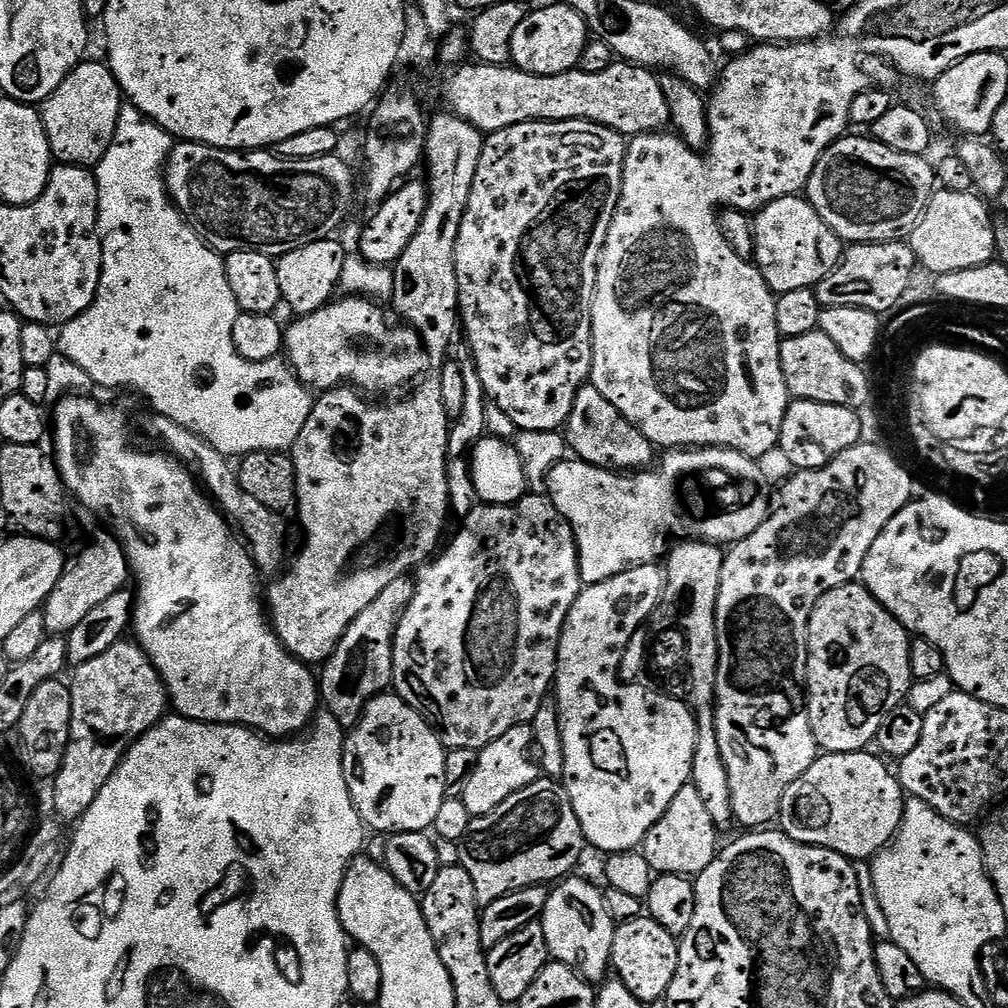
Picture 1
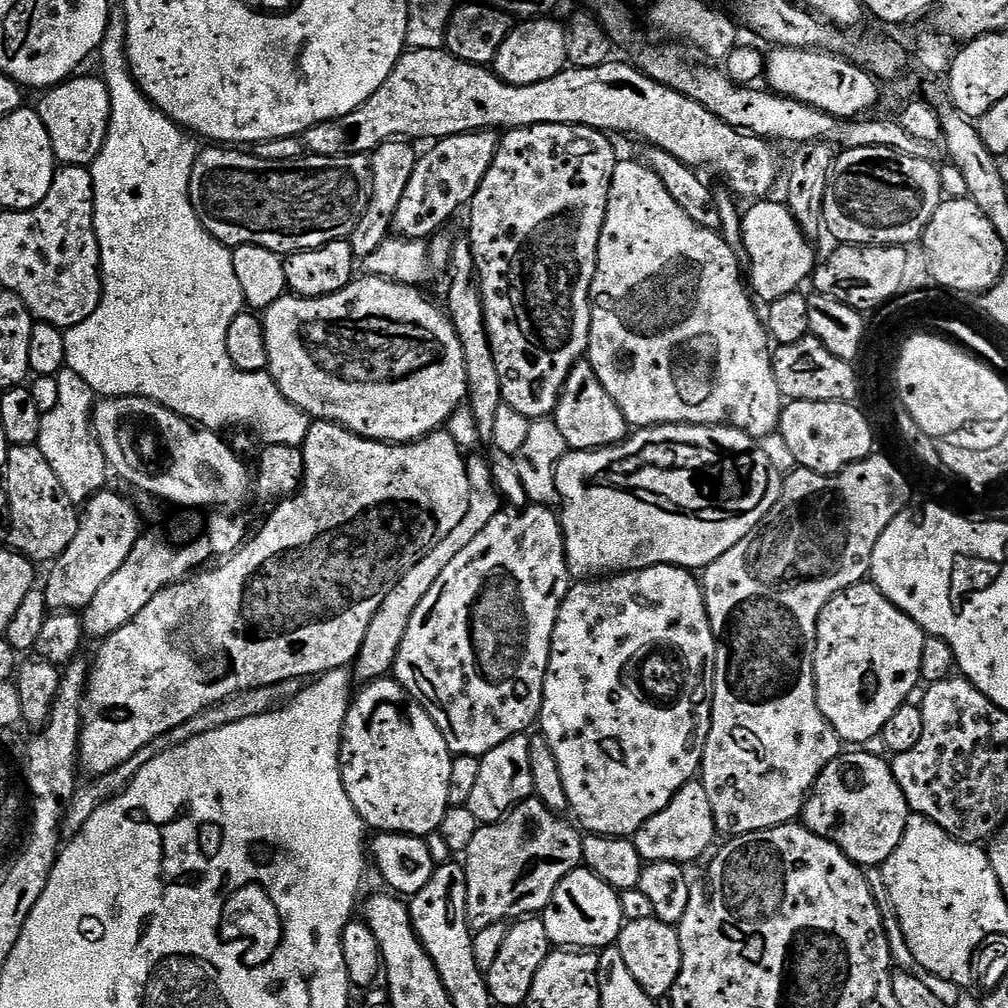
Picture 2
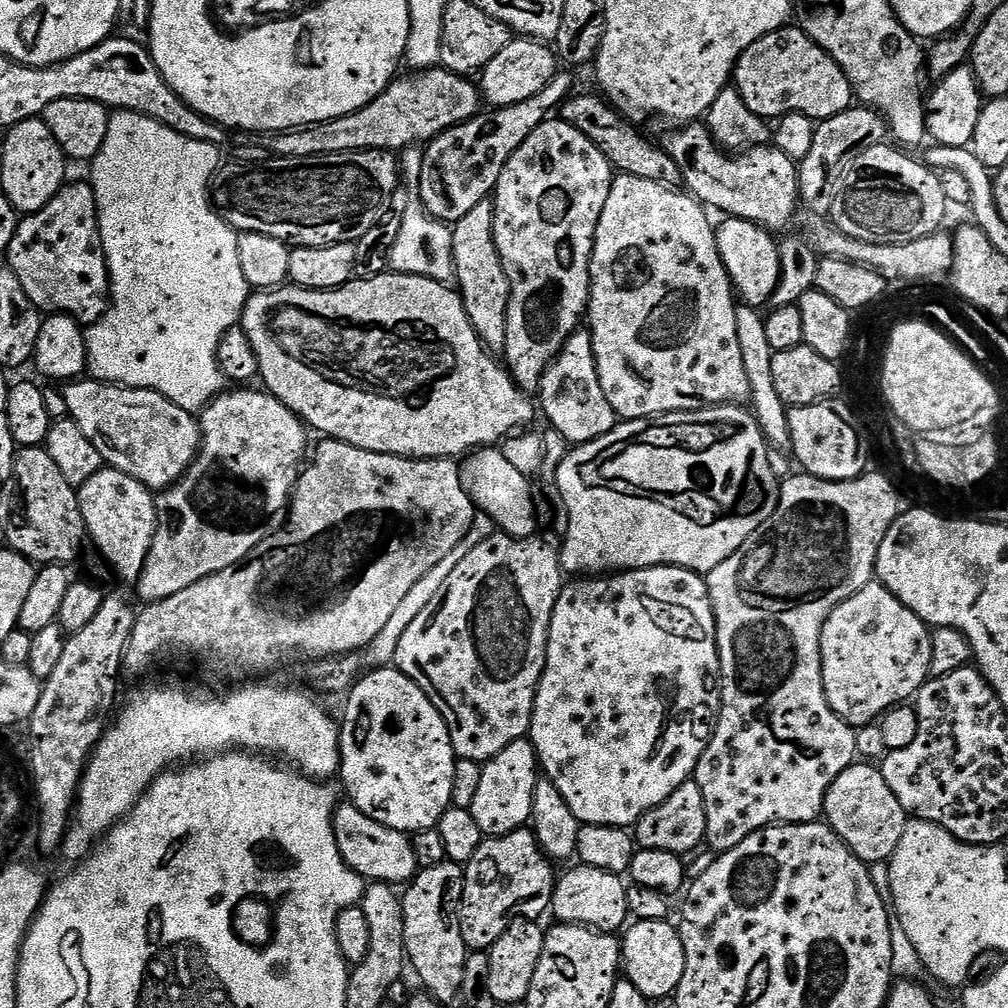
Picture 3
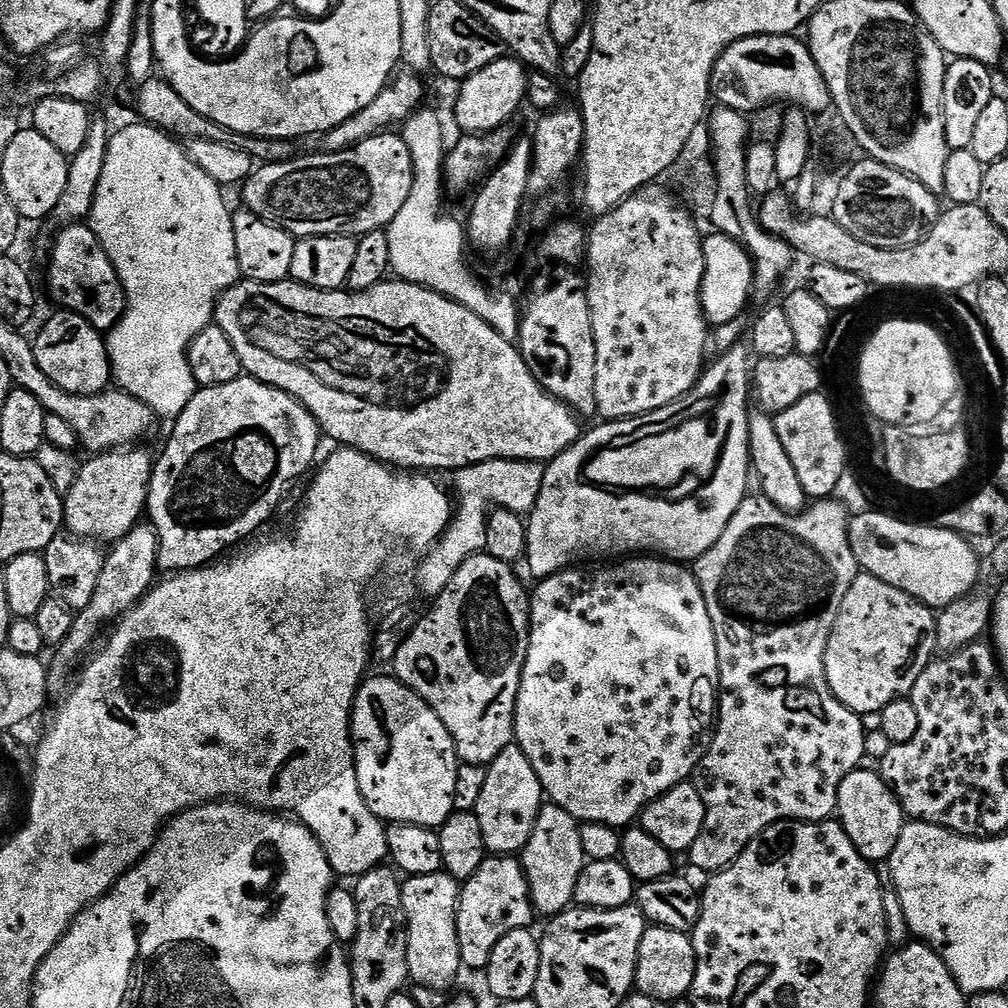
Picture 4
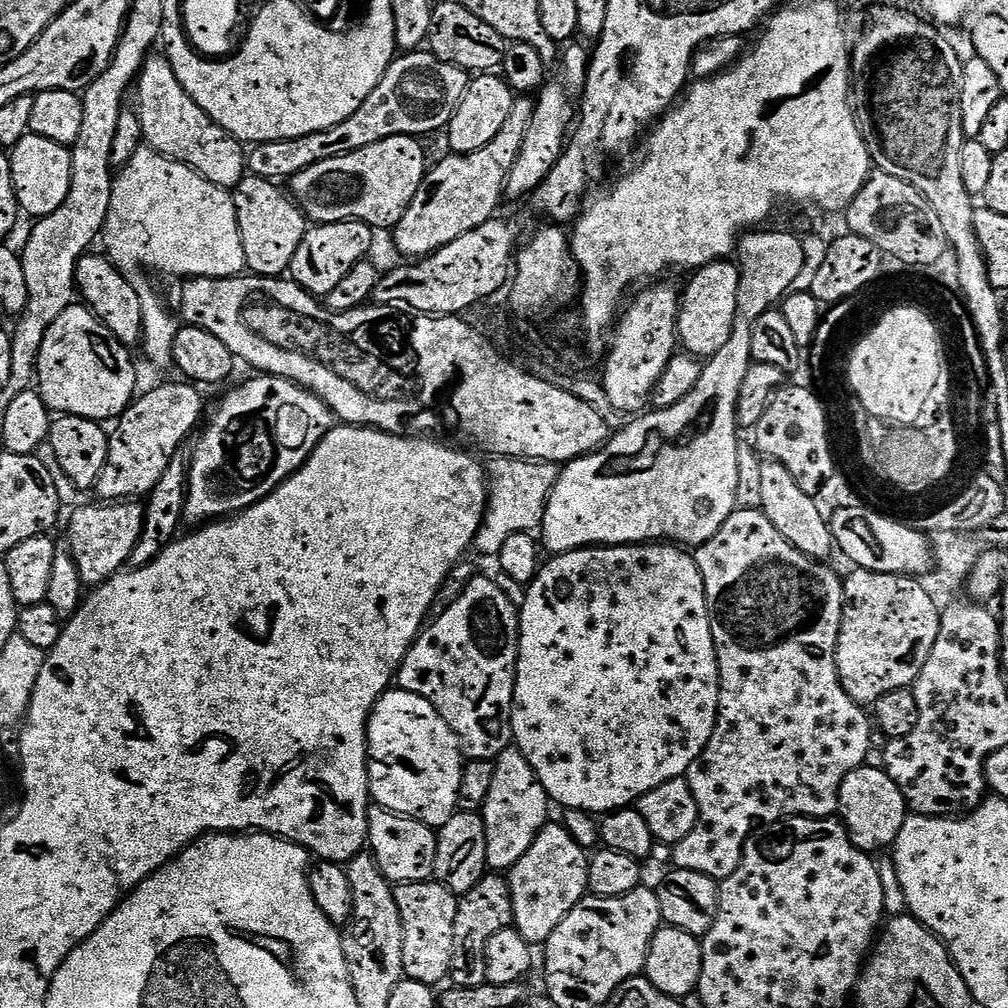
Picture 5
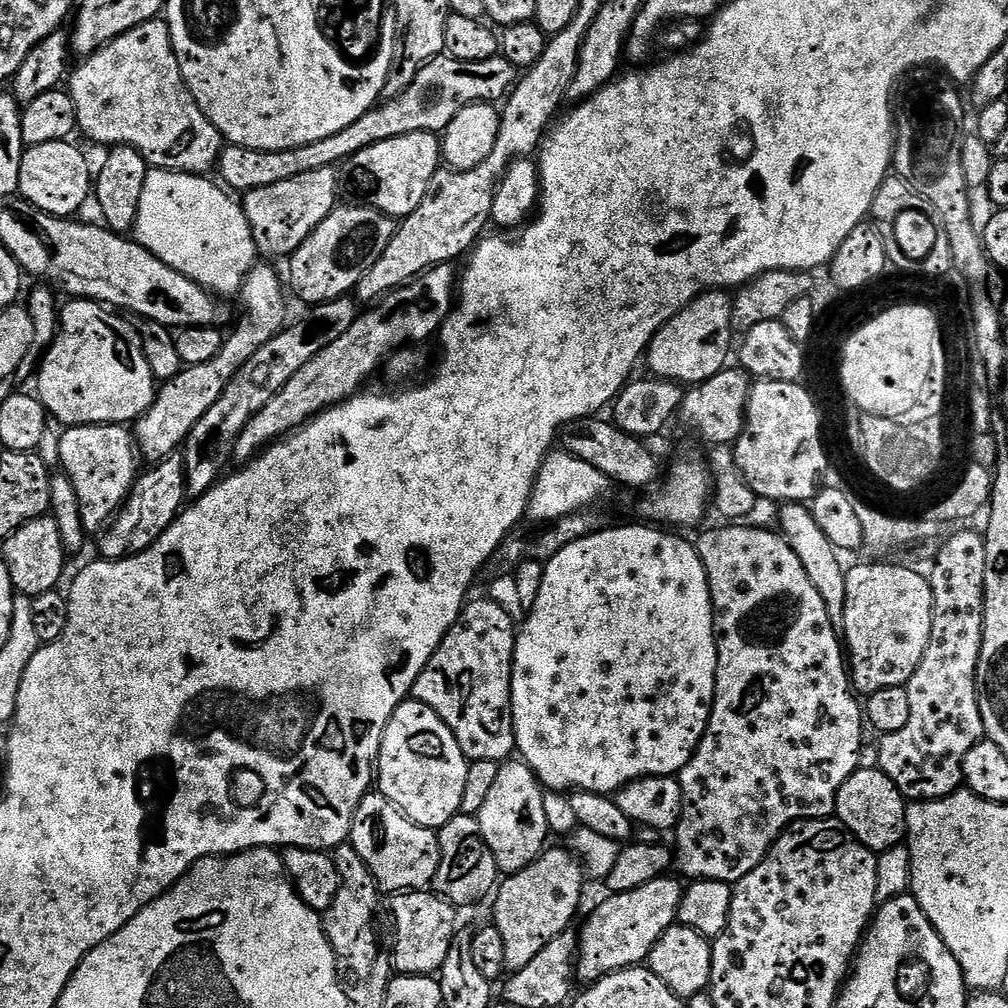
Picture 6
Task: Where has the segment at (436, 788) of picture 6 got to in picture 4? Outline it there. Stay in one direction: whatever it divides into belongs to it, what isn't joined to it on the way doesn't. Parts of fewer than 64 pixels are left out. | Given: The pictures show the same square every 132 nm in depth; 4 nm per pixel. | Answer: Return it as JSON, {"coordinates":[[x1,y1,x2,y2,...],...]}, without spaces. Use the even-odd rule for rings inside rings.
{"coordinates":[[369,675,361,683,360,689,356,692,356,700,352,704,352,753,356,759,358,786,362,798,366,802,366,806,370,806,370,810,379,820,392,824,417,824,423,828,439,829,440,825,445,824,454,811,454,778,458,778,458,770,460,769,450,730,446,730,446,726,442,726,442,718,438,718,438,714,434,714,434,710,417,692,411,692,407,686,401,684,391,675,388,675,389,677,371,676]]}

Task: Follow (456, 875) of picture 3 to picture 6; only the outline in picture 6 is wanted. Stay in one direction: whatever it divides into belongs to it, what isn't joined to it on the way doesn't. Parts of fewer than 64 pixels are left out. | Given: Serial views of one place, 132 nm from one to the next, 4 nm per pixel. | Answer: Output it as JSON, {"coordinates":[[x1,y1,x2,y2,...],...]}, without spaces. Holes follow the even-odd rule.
{"coordinates":[[431,891,402,892,391,897,392,916,396,919,394,924,394,968,400,974,422,974,430,976,439,973,440,968,446,962,446,954,450,954,452,939,456,936,457,909,449,904,442,896,437,896]]}

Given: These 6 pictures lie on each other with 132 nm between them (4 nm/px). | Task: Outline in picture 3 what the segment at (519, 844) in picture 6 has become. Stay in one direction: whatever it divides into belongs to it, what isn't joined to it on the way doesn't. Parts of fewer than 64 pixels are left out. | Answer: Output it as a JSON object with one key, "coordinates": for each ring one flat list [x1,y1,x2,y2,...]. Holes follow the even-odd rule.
{"coordinates":[[531,739,510,742,506,750,482,767,482,782,471,806,474,822,478,822,485,837,505,836,525,827,532,819,534,786,538,779,538,761]]}

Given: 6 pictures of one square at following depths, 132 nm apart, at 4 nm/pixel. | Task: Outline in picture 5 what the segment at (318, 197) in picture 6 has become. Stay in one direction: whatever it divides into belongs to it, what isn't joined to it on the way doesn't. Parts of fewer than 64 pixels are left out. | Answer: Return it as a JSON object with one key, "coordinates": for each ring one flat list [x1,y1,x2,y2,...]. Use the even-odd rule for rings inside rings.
{"coordinates":[[248,174,232,192,238,230,242,238,244,263,254,276,283,277,291,269,292,259,310,224,300,207,283,187,271,180]]}

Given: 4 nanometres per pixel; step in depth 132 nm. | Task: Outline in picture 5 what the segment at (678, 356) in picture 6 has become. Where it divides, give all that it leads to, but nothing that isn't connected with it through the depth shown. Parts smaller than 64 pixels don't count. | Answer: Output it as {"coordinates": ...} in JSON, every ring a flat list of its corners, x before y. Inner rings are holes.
{"coordinates":[[716,261,704,268,695,269,691,276,693,278,688,284,688,289,682,292,678,300,680,305,680,317,676,323,678,340,687,355,711,358,720,353,726,342,730,342,738,306,740,269,735,263]]}

